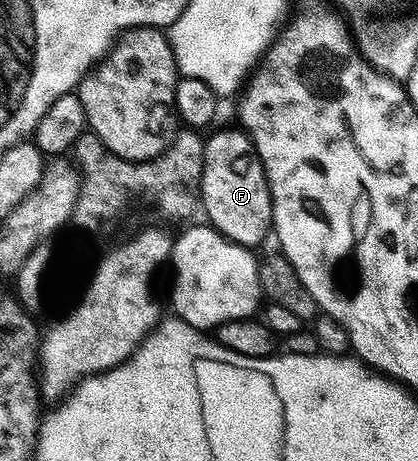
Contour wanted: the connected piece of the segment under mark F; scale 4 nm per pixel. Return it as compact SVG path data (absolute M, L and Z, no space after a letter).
M216 130L211 136L206 136L203 145L203 176L199 182L201 211L207 214L206 222L226 239L240 243L242 247L255 249L273 231L271 190L253 141L246 131L233 130Z

